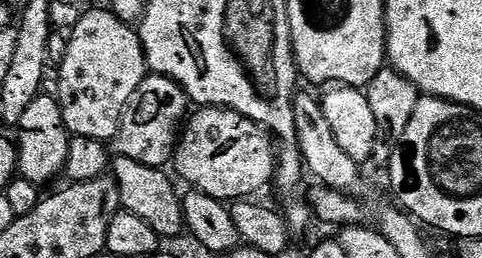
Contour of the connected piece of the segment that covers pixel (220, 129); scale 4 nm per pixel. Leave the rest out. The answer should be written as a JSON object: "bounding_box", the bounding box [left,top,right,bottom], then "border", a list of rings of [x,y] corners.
{"bounding_box":[175,107,277,201],"border":[[[202,107],[188,116],[180,132],[175,146],[176,163],[178,173],[192,190],[222,201],[241,201],[256,196],[253,194],[260,187],[271,183],[277,155],[274,140],[258,123],[226,107]]]}

